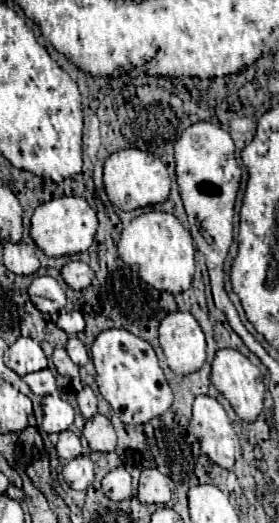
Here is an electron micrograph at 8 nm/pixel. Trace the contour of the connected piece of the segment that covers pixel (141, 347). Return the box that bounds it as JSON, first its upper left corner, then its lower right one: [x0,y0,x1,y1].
[92,330,172,424]

